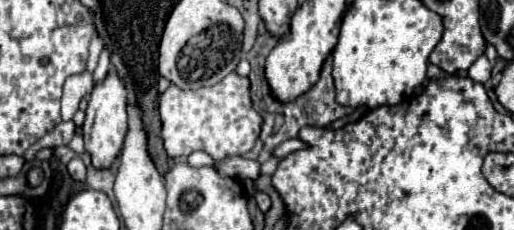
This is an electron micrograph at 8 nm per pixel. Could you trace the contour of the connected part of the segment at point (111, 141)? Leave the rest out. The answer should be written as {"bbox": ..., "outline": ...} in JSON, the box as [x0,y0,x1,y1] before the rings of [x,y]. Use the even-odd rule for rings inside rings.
{"bbox":[81,68,127,170],"outline":[[[113,68],[109,70],[107,78],[99,86],[93,88],[81,130],[83,130],[83,140],[85,140],[85,152],[91,156],[91,166],[95,170],[113,166],[113,162],[117,160],[121,152],[123,138],[127,134],[127,86],[119,80]]]}

